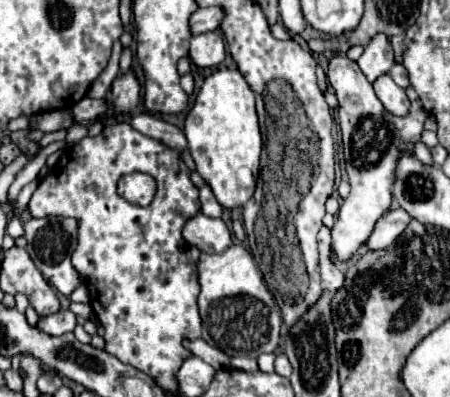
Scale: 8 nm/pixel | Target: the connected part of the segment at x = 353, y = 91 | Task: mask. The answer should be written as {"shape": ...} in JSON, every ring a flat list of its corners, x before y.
{"shape":[[342,54,328,62,326,76,338,98,338,120,344,138,344,158,350,182,350,194,340,206,338,220,332,226,332,250,338,260,348,260,366,242,376,220,388,212,398,160,404,152,412,152,410,148,422,140,422,126,428,114,424,112,420,100,414,100,410,112,402,118,390,114,374,94,372,84,360,72,358,64]]}

